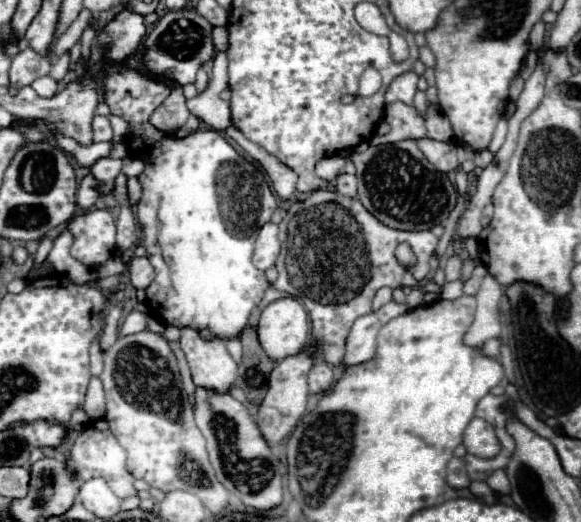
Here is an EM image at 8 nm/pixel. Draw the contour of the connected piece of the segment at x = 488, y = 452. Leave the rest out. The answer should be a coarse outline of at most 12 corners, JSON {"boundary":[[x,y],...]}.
{"boundary":[[473,418],[463,434],[467,452],[493,458],[501,446],[493,426]]}

